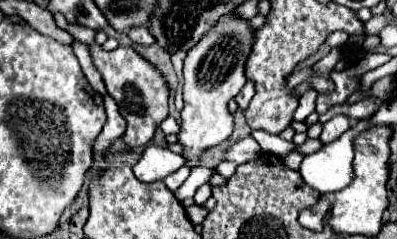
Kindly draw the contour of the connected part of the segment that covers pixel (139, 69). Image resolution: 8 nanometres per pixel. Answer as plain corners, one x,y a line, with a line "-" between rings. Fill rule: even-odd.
68,24
66,30
74,36
75,40
86,44
90,48
94,68
100,72
100,76
106,84
106,92
116,100
116,104
120,108
120,114
128,122
124,142
132,148
146,146
152,140
158,124
168,116
168,96
170,94
168,94
168,86
166,86
164,78
160,76
160,72
148,60
144,60
140,54
136,54
136,50
130,48
130,46
128,48
120,46
114,52
106,52
102,46
96,44
96,31
93,29

